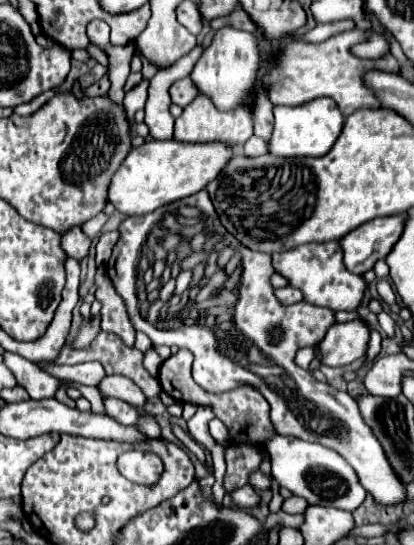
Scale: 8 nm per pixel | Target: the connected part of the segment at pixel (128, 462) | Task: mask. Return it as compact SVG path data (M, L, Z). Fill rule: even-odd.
M126 451L118 457L118 469L128 481L152 485L160 479L160 457L148 451Z

